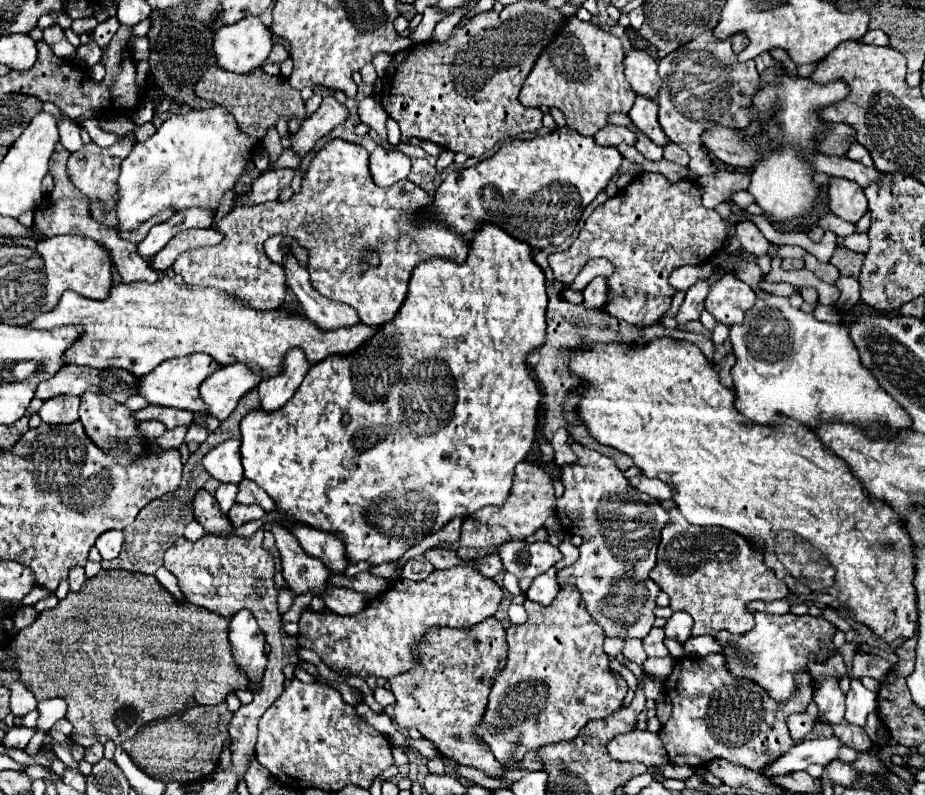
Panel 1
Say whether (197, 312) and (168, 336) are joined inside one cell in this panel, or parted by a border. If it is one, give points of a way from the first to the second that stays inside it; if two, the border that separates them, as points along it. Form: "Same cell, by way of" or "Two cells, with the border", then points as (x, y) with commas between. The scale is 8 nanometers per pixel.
Same cell, by way of (186, 330)

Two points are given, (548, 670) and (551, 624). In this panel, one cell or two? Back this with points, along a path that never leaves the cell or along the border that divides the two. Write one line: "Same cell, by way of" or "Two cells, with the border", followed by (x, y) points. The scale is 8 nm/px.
Same cell, by way of (550, 670), (551, 643)

